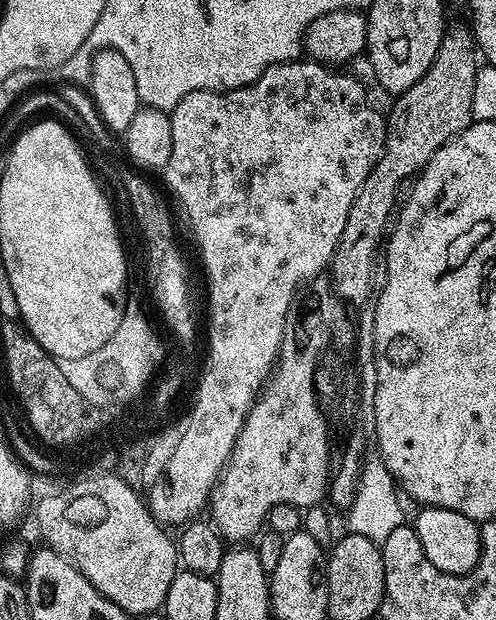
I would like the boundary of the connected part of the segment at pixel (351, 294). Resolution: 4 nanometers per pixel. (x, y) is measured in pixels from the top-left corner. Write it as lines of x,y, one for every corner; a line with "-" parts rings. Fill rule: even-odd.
449,26
444,39
434,53
430,69
410,89
395,96
391,107
386,111
386,137
384,151
379,161
370,169
354,205
350,205
350,217
346,217
346,229
332,254
330,275
332,287
337,299
345,304
360,307
373,294
372,274
378,271
378,256
382,244
390,231
394,212
398,207
396,194
404,182
420,174
424,166
458,133
462,133
472,122
474,105
474,77
478,66
478,48
473,32
464,27
-
409,178
409,179
408,179
-
408,179
408,180
407,180
-
372,291
372,292
371,292

